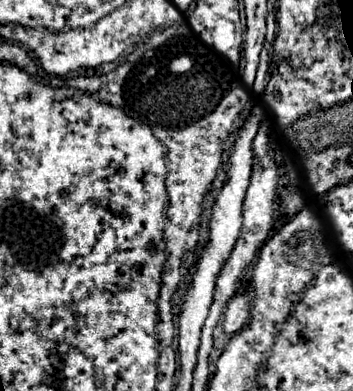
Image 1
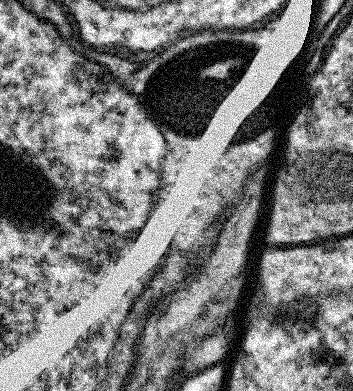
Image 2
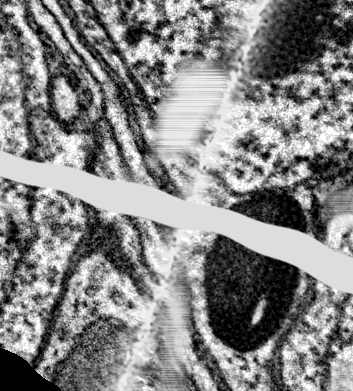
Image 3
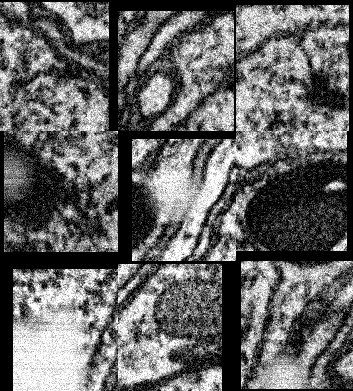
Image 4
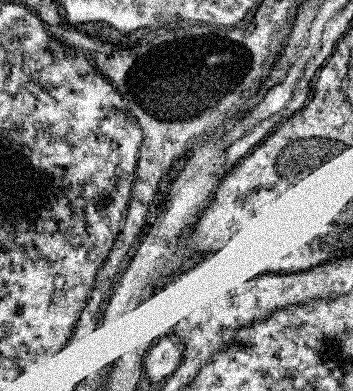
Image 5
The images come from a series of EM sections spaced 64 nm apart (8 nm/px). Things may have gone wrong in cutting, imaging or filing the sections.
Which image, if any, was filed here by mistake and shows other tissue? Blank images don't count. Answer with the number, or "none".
none

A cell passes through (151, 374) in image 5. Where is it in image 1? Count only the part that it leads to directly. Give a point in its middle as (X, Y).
(238, 312)

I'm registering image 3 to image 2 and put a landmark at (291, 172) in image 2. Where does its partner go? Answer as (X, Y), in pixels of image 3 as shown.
(121, 339)

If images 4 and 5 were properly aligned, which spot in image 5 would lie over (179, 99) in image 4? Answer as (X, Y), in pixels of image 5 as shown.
(190, 360)

